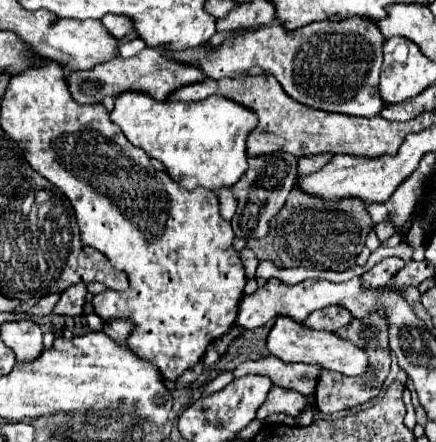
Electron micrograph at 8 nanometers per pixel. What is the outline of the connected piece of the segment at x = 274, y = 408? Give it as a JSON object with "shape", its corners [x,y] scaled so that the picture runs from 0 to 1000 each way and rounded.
{"shape":[[[624,873],[610,910],[587,932],[587,950],[606,950],[619,937],[683,941],[697,923],[702,923],[702,900],[693,891],[679,891],[674,882],[651,882],[642,873]]]}

